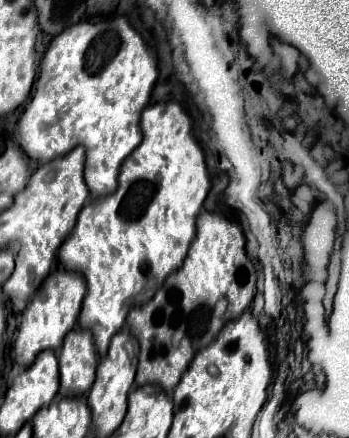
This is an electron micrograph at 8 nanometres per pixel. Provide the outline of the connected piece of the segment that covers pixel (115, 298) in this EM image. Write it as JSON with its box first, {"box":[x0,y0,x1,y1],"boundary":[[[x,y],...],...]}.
{"box":[59,103,211,357],"boundary":[[[177,103],[147,105],[141,115],[143,141],[121,165],[119,187],[81,209],[75,229],[59,249],[63,267],[85,275],[87,295],[79,325],[93,333],[101,357],[131,307],[155,295],[165,277],[179,269],[195,239],[195,221],[211,181],[191,129],[191,117]]]}

